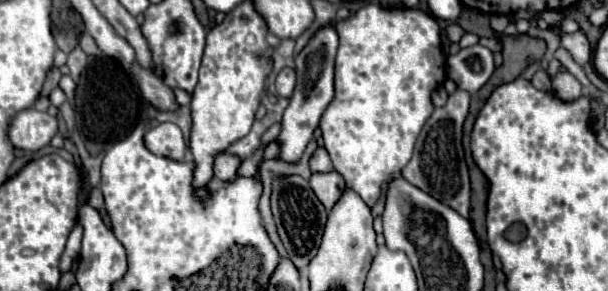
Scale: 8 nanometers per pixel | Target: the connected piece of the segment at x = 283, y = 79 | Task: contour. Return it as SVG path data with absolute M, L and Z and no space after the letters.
M284 68L279 73L279 76L277 76L277 82L275 82L277 92L279 92L279 96L283 96L283 98L289 98L289 96L291 96L295 84L296 76L294 70L291 68Z

